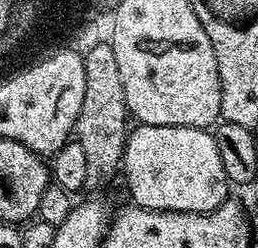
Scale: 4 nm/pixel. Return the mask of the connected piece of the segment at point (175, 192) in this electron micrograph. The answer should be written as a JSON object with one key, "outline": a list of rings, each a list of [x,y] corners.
{"outline":[[[135,124],[126,134],[120,173],[126,176],[131,202],[140,209],[210,213],[228,197],[220,151],[216,151],[213,132],[206,129]]]}

